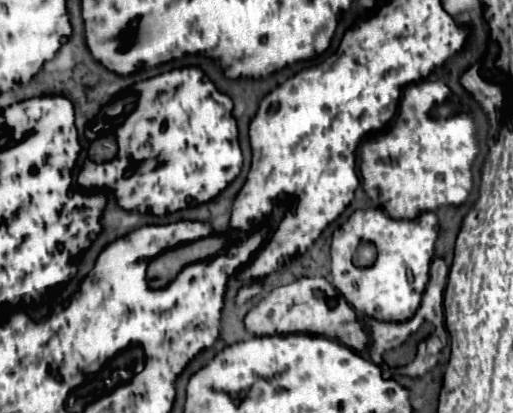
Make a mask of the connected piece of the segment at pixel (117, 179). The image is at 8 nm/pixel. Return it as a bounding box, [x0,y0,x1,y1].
[77,67,243,215]

